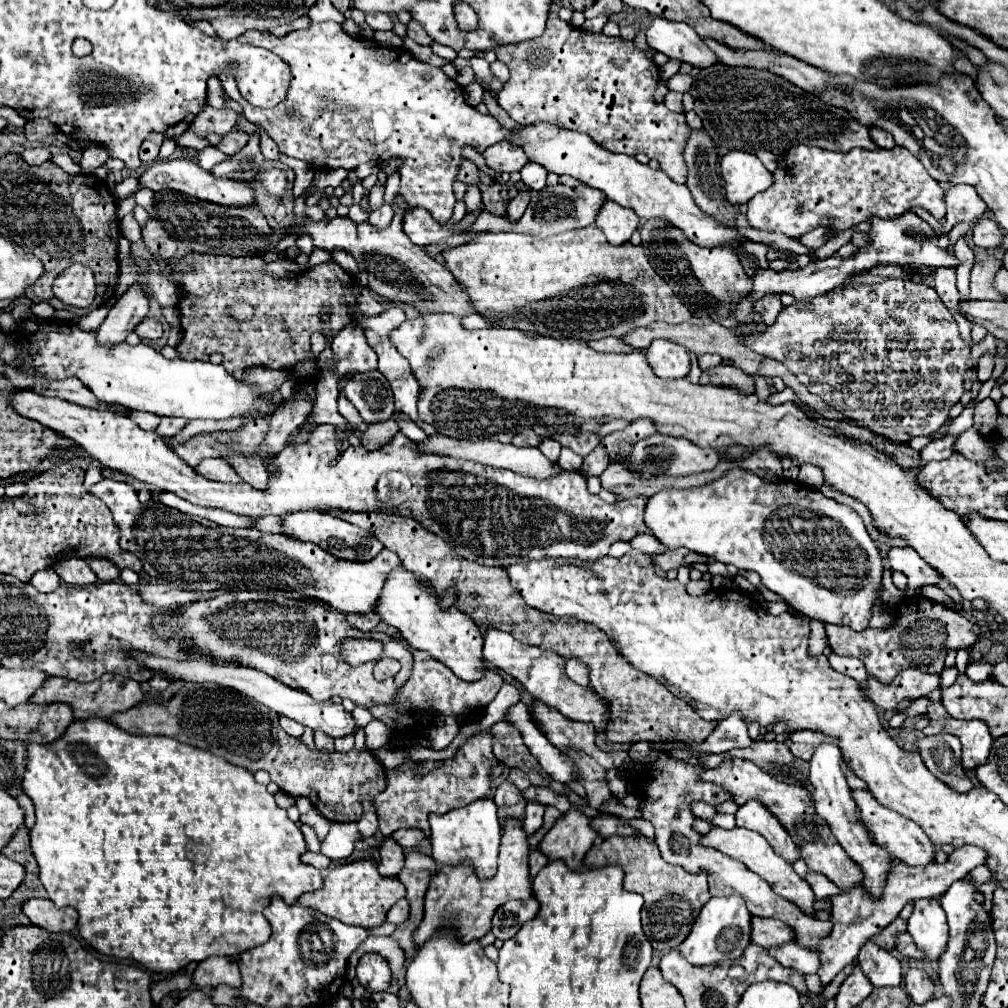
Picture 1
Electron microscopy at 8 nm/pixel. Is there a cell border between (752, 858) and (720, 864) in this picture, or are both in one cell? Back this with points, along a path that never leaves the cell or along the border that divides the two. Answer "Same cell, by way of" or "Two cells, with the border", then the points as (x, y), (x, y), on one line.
Two cells, with the border (704, 835), (701, 840), (702, 845), (741, 861), (751, 872), (758, 874), (763, 880), (766, 880), (775, 894), (788, 900)

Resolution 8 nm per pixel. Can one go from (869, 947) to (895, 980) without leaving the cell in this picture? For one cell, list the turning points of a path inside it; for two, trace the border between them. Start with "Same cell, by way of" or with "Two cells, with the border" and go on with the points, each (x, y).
Same cell, by way of (878, 957)

